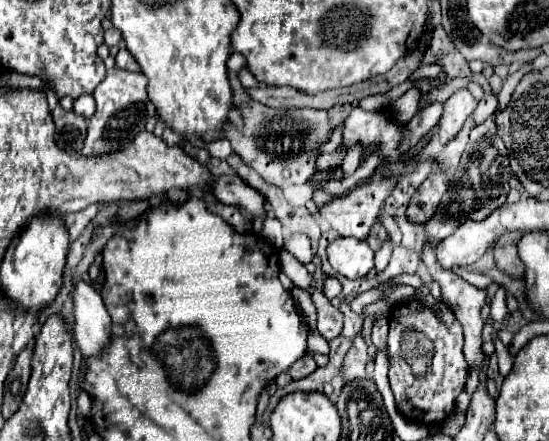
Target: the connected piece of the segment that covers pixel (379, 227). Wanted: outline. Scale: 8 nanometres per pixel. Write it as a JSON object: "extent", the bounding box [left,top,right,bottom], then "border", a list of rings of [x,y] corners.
{"extent":[367,216,389,250],"border":[[[378,216],[375,225],[371,228],[367,242],[372,249],[377,250],[388,238],[389,235],[381,223],[381,216]]]}

